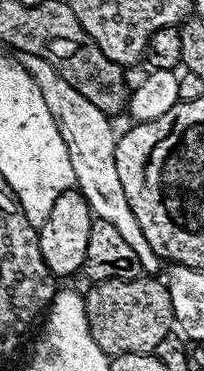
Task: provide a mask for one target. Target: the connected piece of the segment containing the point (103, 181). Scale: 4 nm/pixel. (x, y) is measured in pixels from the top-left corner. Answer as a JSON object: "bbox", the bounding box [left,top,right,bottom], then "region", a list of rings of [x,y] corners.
{"bbox":[19,56,163,274],"region":[[[21,56],[19,60],[35,78],[35,86],[43,93],[43,102],[47,102],[47,110],[57,119],[59,134],[63,134],[63,142],[67,146],[67,154],[71,158],[71,170],[75,170],[76,189],[83,194],[83,198],[89,203],[94,217],[99,220],[111,222],[115,230],[119,230],[120,236],[135,250],[136,256],[141,263],[142,273],[157,274],[163,267],[160,256],[151,250],[151,242],[143,238],[143,229],[139,226],[135,213],[127,202],[127,194],[123,194],[123,186],[119,183],[119,170],[115,166],[115,146],[117,145],[118,133],[113,132],[114,121],[106,116],[99,106],[87,102],[51,62],[43,62],[43,58],[34,56]]]}

